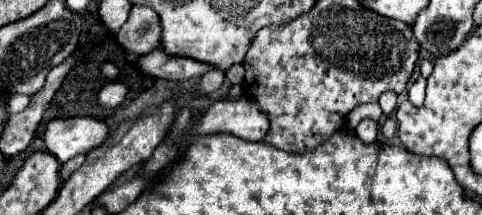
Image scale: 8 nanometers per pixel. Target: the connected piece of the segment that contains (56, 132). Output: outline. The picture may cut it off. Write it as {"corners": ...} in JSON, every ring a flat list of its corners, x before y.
{"corners":[[89,116,55,118,47,124,45,146,57,160,69,160,77,154,89,154,95,146,107,142,109,126]]}

